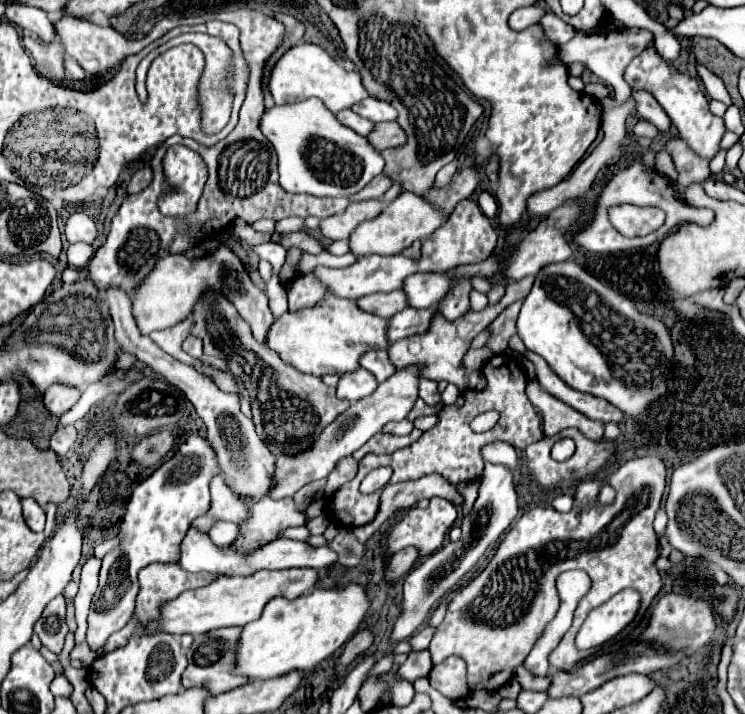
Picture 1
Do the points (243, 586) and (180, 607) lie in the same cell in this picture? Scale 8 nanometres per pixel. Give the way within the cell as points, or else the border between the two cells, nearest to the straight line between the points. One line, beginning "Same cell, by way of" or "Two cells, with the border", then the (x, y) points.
Same cell, by way of (243, 595)

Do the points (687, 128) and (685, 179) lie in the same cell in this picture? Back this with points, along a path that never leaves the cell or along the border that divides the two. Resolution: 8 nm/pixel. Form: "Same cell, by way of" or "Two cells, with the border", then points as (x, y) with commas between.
Two cells, with the border (679, 137), (680, 139), (686, 141), (686, 143), (690, 146), (690, 149), (692, 151), (695, 151), (695, 154), (701, 155), (703, 158), (709, 160)

